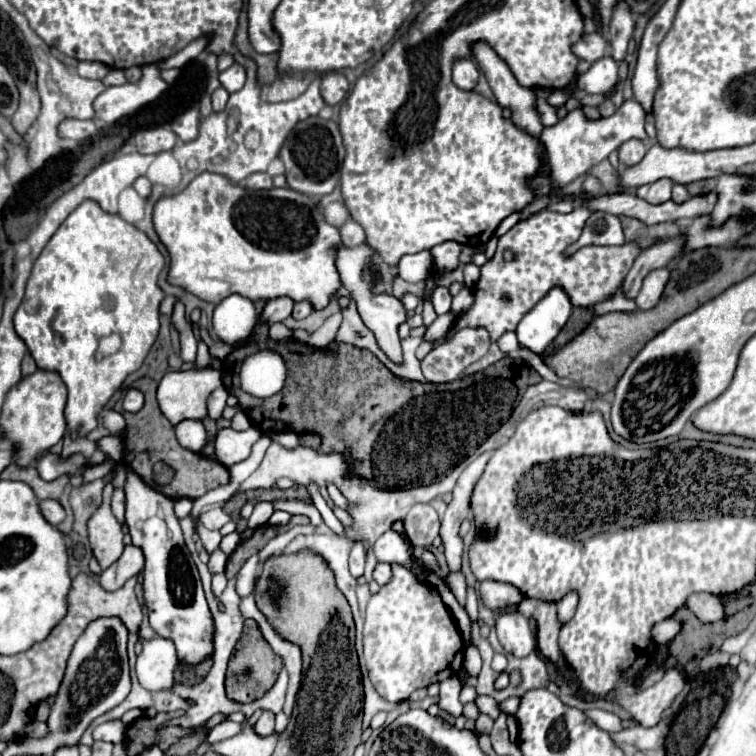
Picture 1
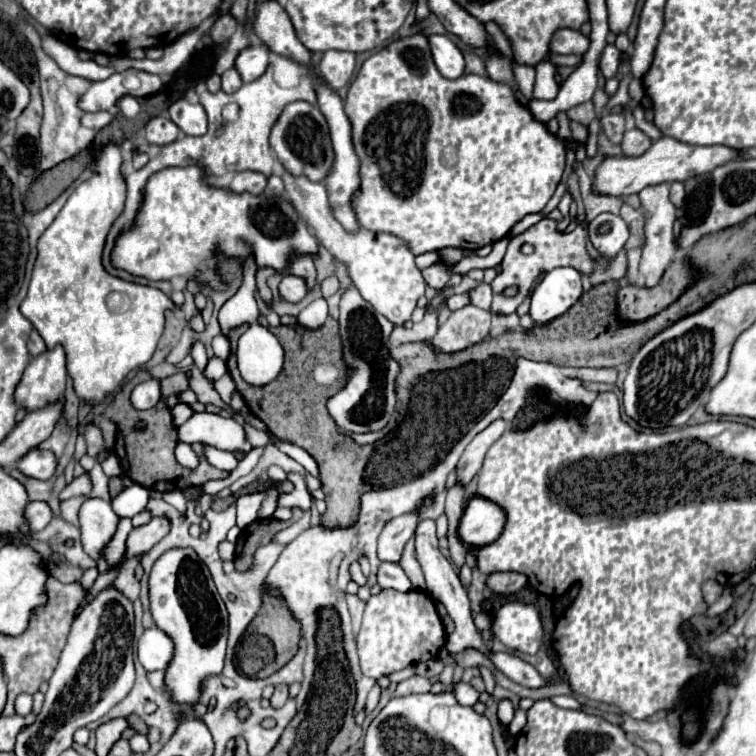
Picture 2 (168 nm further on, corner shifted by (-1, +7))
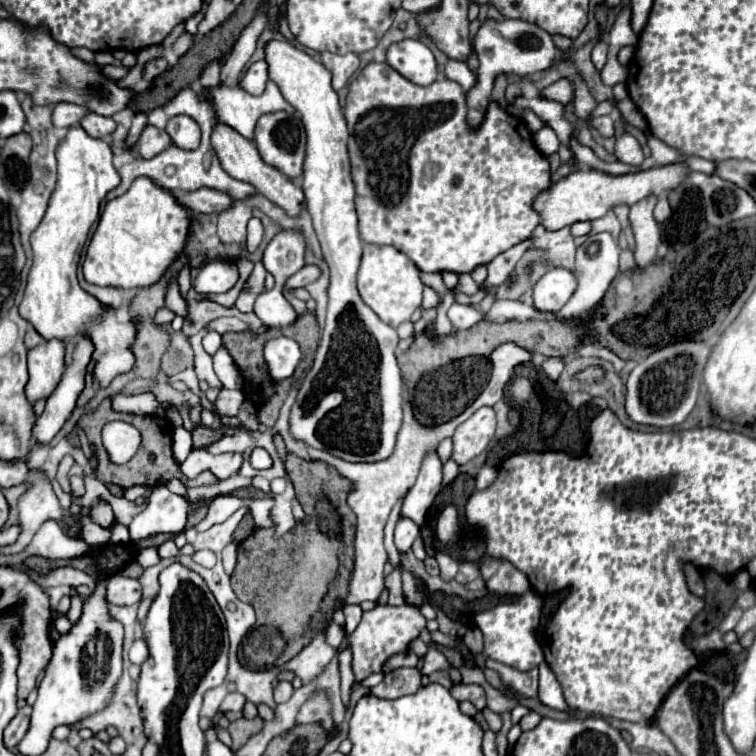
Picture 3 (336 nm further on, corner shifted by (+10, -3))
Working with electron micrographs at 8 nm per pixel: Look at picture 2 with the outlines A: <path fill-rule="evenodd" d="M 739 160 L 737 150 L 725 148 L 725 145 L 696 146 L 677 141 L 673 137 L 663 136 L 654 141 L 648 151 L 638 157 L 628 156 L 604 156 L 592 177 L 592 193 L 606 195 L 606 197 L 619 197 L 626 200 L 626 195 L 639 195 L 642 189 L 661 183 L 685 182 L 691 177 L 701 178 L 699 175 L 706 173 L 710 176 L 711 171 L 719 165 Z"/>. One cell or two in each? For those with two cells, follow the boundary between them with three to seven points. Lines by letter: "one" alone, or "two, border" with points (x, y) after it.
A: one

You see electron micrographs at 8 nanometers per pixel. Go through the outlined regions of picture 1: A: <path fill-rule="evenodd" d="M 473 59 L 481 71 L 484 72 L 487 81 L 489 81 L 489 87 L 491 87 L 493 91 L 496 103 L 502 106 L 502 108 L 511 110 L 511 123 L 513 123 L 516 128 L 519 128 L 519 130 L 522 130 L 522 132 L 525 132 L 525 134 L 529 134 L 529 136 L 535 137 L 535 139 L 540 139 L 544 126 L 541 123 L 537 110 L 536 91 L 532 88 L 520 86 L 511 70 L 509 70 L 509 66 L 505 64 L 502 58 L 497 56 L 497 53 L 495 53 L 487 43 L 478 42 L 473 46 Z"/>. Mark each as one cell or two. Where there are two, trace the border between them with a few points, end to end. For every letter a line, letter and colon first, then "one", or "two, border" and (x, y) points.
A: one

